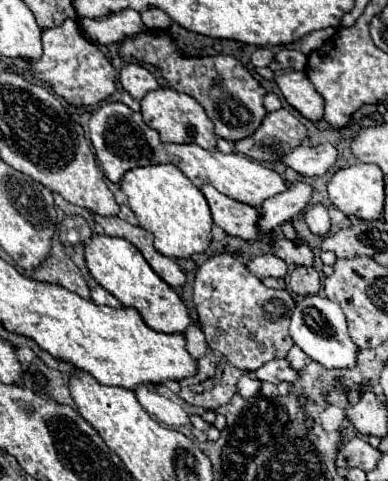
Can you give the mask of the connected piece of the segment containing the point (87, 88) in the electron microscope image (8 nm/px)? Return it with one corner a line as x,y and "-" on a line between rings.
66,19
58,27
42,29
42,47
44,53
40,59
28,59
30,71
36,79
50,85
50,89
62,97
68,105
82,107
82,105
98,105
100,101
108,99
116,85
116,71
104,57
104,53
84,37
78,23
74,19

